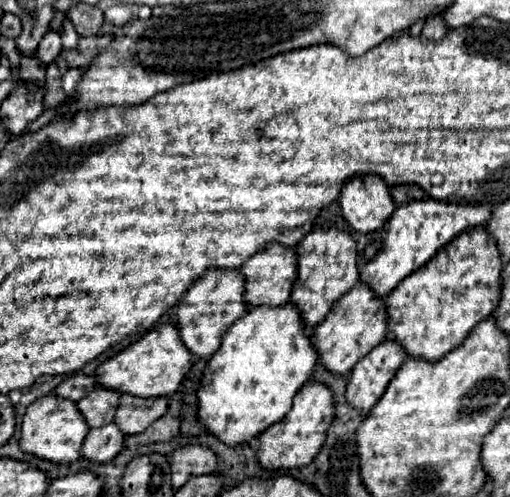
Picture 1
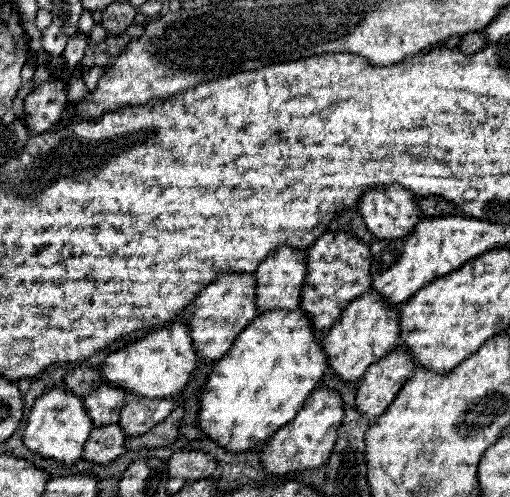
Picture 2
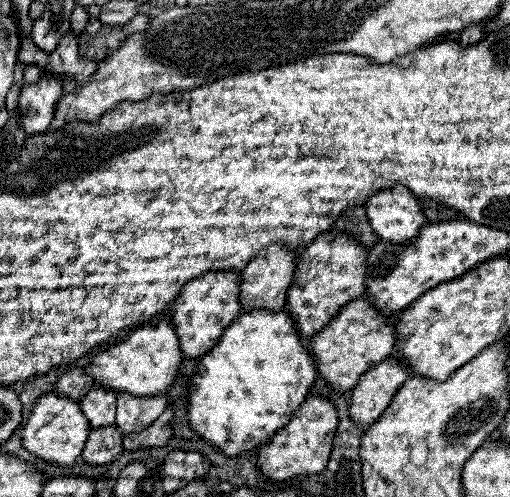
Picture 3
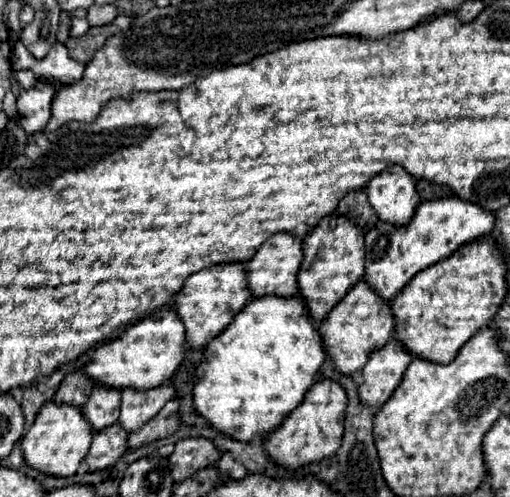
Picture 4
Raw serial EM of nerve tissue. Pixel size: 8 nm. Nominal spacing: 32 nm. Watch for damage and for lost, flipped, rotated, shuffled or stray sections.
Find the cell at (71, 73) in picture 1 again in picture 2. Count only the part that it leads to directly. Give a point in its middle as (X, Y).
(92, 78)

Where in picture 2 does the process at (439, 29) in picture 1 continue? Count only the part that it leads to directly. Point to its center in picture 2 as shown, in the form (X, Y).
(470, 43)

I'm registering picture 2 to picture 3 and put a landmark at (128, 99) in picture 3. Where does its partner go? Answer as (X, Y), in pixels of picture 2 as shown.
(127, 102)

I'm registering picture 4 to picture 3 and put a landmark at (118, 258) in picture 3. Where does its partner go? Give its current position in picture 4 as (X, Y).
(125, 250)

